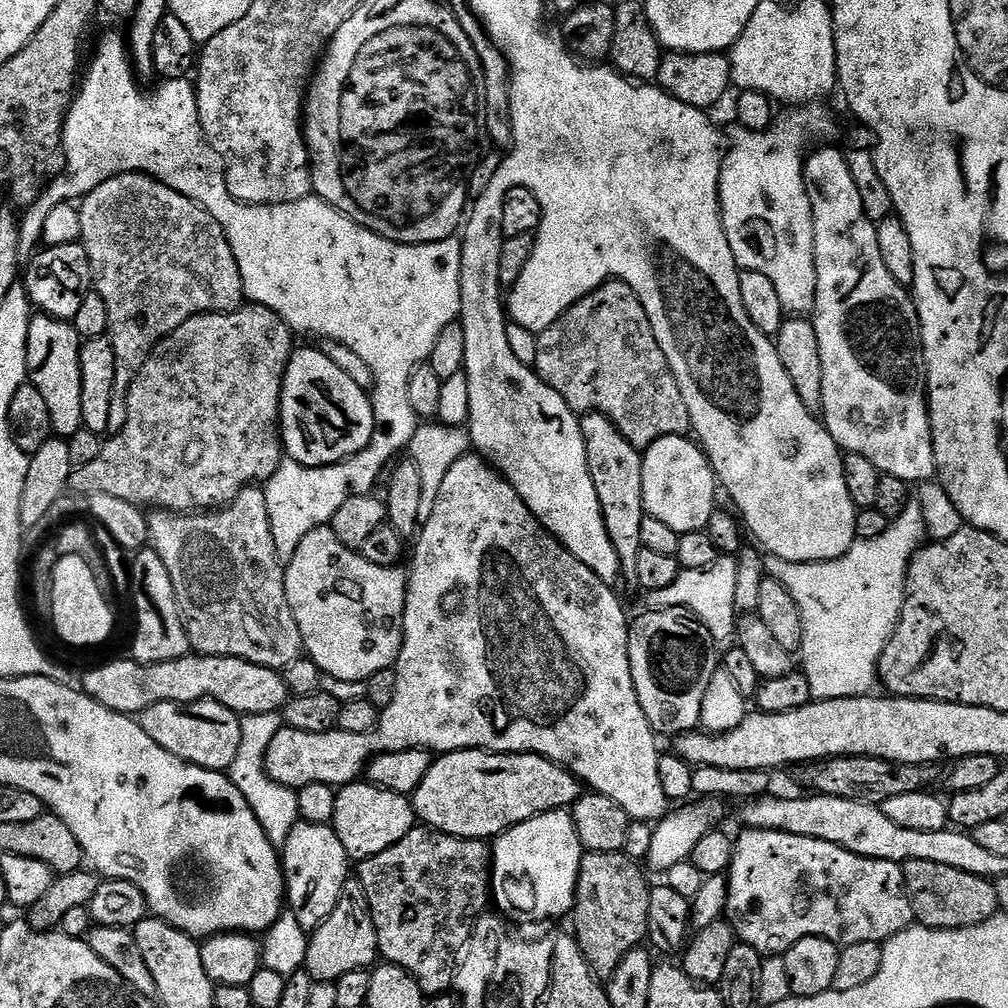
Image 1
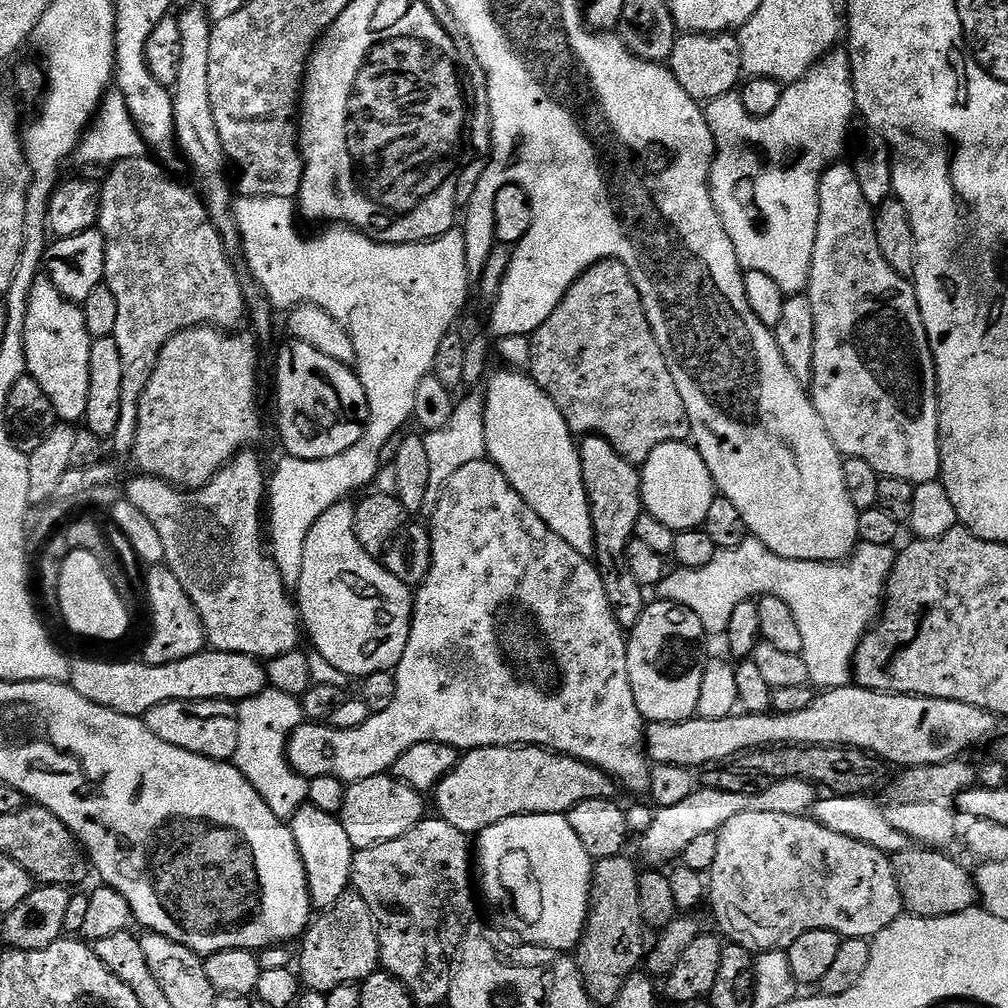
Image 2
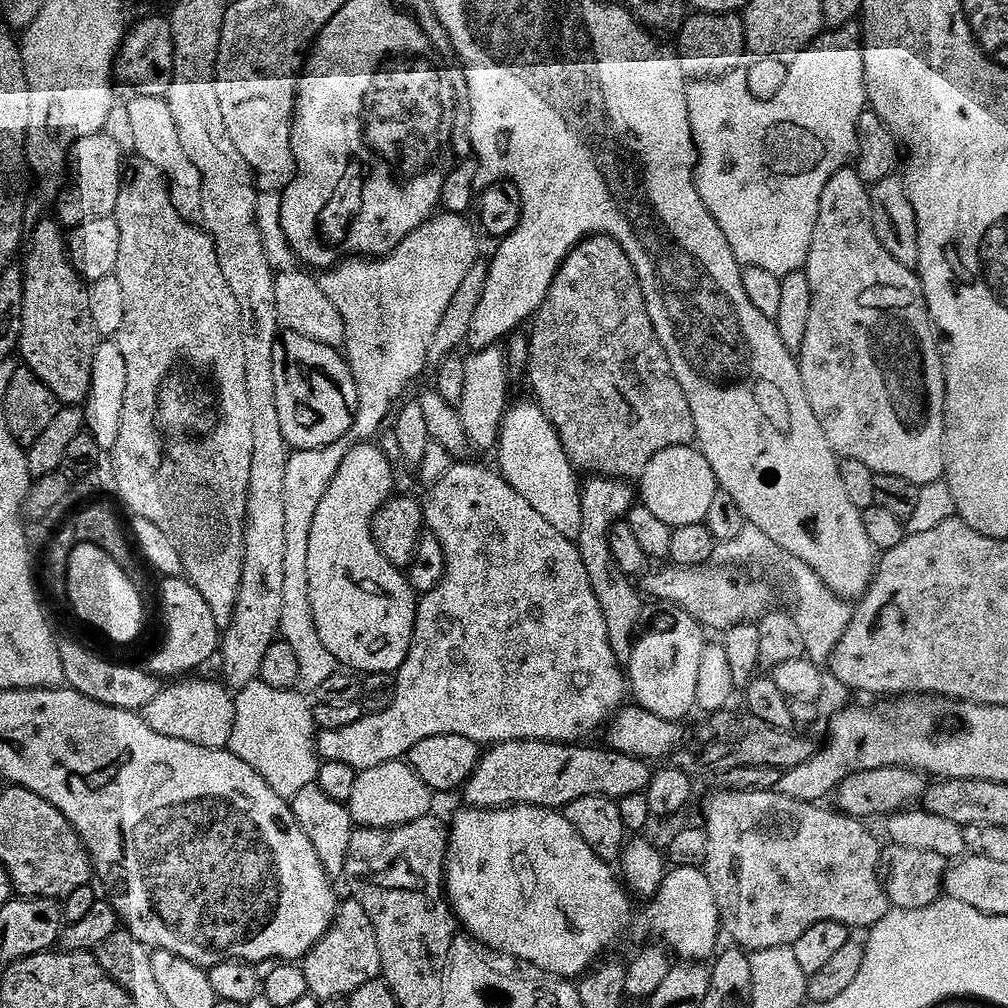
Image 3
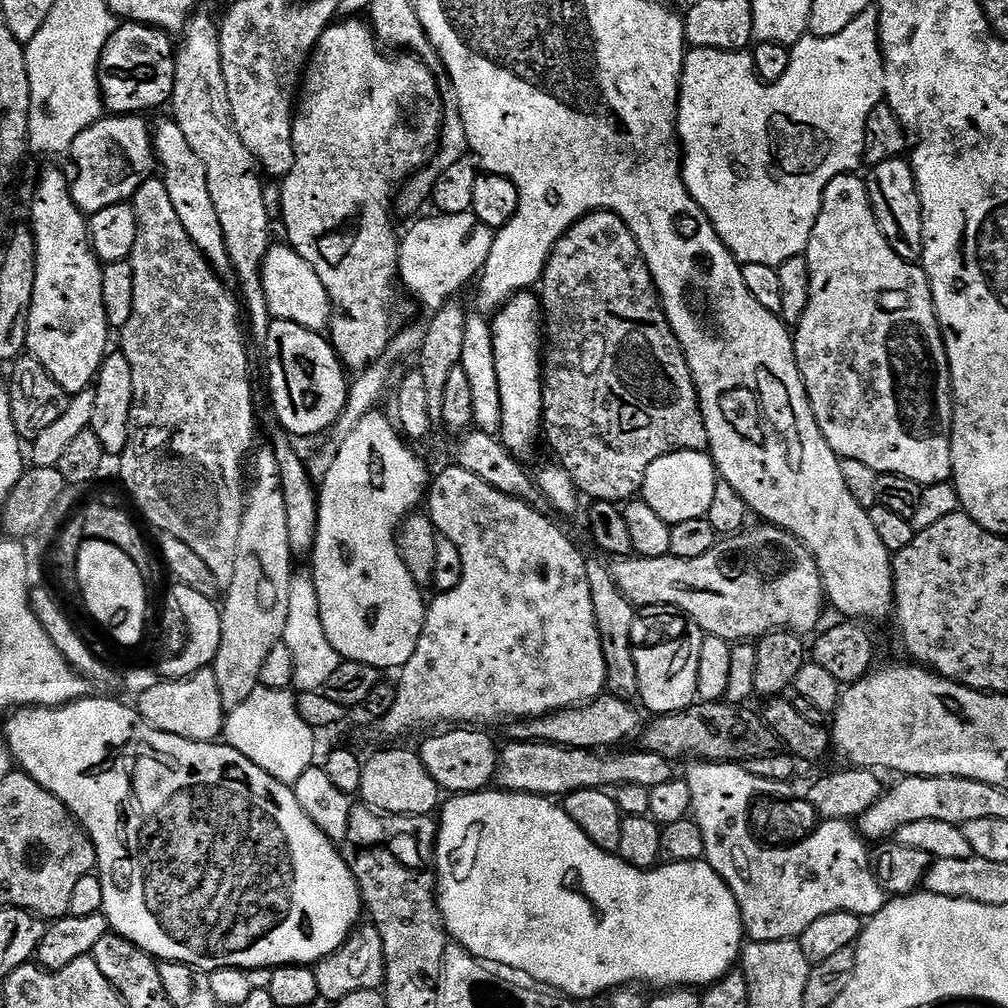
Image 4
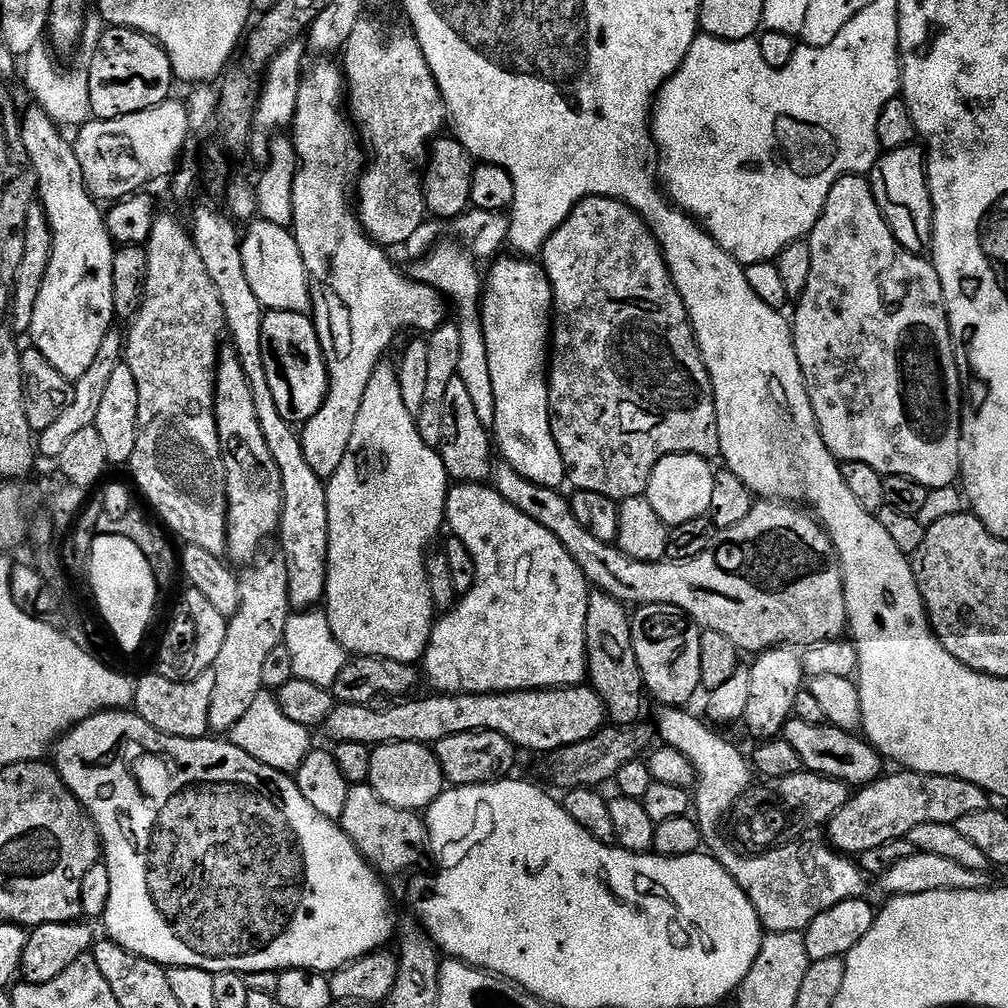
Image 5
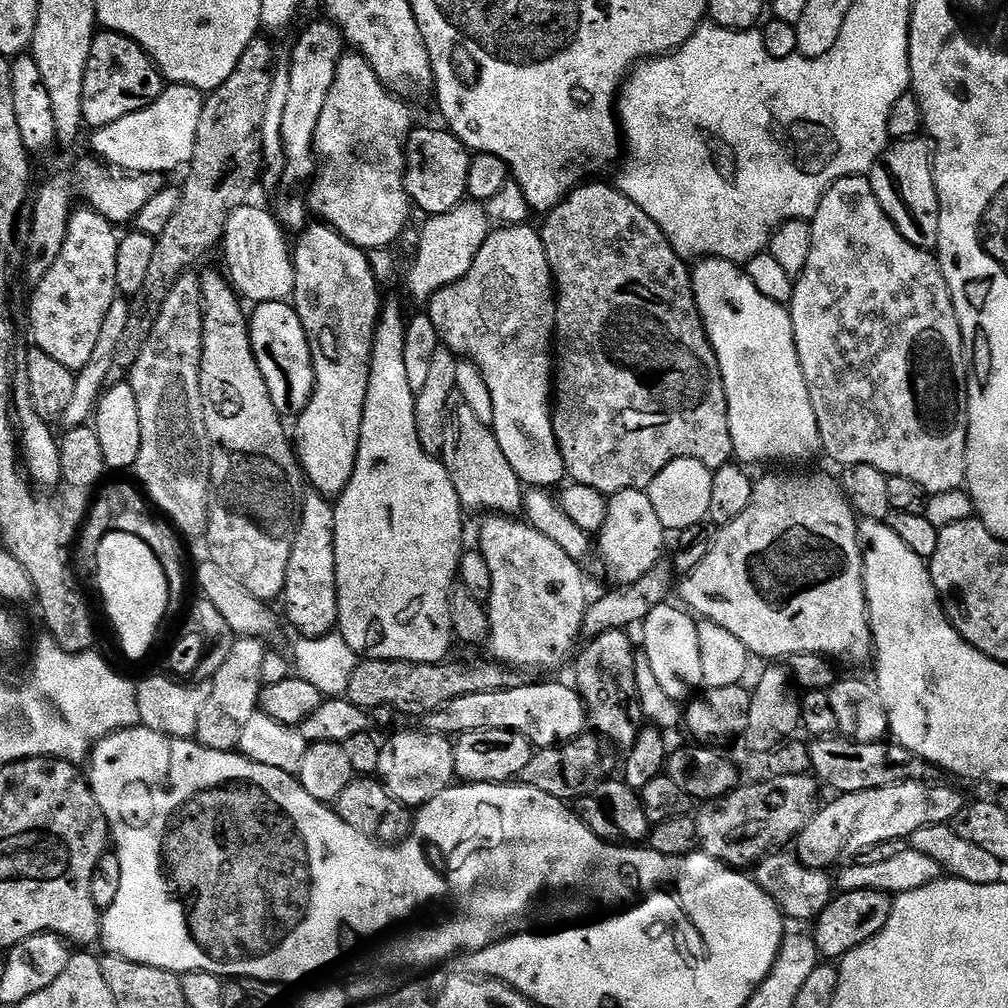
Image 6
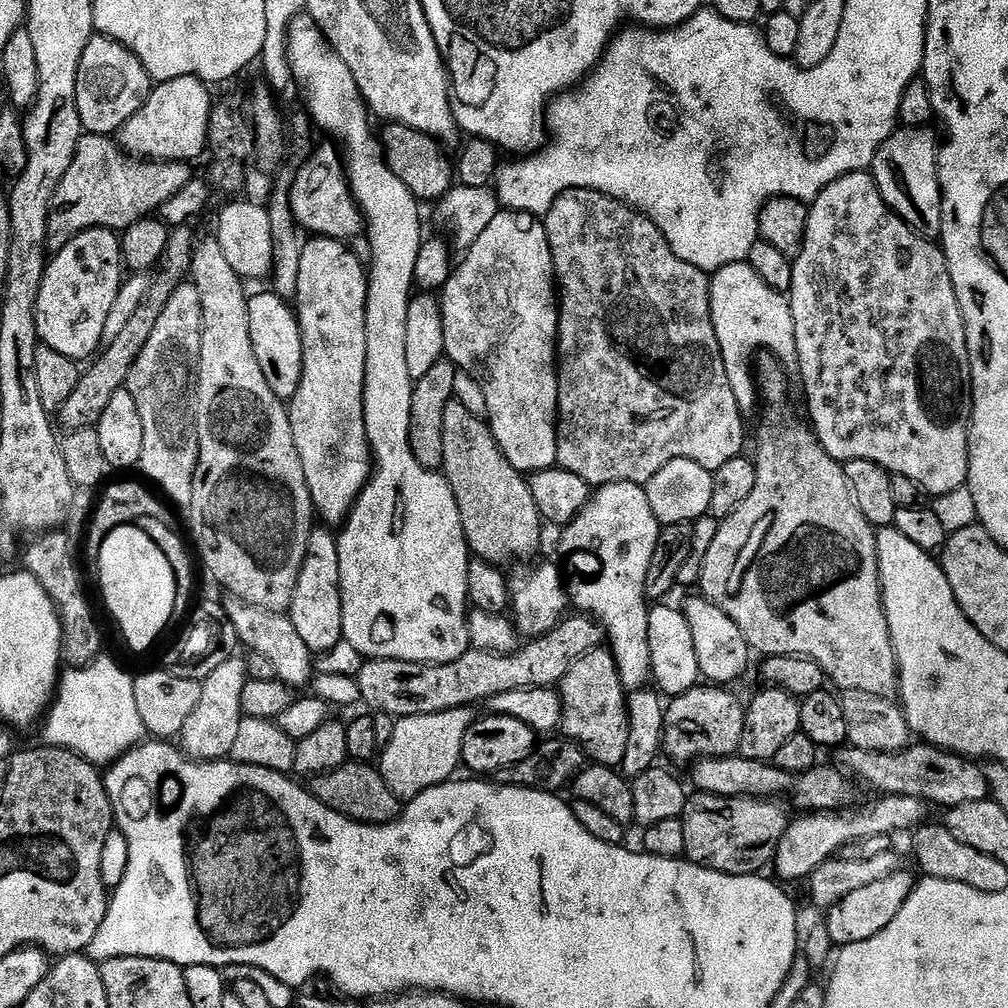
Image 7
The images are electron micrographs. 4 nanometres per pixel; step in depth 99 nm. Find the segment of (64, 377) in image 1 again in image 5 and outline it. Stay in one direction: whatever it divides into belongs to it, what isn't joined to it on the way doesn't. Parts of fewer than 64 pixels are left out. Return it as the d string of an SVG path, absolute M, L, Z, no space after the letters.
M39 106L23 109L20 121L22 146L34 162L34 174L38 174L38 203L44 208L48 225L52 231L52 253L50 266L42 278L42 290L38 290L38 302L34 302L34 318L30 333L31 343L67 380L76 381L90 370L102 338L113 331L112 320L117 319L114 310L114 254L117 245L113 244L108 233L108 222L101 205L93 200L82 178L82 165L78 163L73 141L63 136L61 125L52 120L46 110Z

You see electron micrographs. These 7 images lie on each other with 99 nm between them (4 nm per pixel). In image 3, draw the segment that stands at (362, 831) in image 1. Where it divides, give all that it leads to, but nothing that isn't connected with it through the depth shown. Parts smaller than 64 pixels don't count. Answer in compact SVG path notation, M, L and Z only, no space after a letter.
M391 760L356 773L354 791L350 793L347 806L353 825L361 828L400 828L429 815L433 811L432 799L432 789L418 778L411 764L404 760Z

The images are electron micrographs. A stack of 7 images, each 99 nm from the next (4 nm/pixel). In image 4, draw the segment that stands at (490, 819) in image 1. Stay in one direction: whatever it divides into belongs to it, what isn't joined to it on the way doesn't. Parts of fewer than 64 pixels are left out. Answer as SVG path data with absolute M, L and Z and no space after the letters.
M534 740L508 742L500 752L500 767L496 769L495 783L506 792L528 792L532 796L563 798L574 790L614 790L623 784L650 789L673 780L673 765L666 758L643 750L620 751L624 750L601 754L596 750L564 748L560 744L545 744Z

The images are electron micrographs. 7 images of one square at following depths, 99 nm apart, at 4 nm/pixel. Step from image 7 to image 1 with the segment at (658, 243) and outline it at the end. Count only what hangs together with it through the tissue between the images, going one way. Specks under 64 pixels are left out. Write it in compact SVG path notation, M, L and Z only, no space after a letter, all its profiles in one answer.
M612 278L607 282L601 283L600 287L594 289L593 292L585 294L575 306L568 309L563 316L558 317L547 330L539 333L537 339L537 360L534 368L541 380L546 381L554 390L558 390L558 394L562 394L562 398L571 406L573 412L577 414L602 413L606 418L610 418L614 422L614 426L618 426L620 433L634 447L641 450L648 448L654 441L663 436L683 436L692 427L690 410L686 410L686 402L682 399L682 390L678 390L678 382L666 362L666 354L662 354L662 346L658 346L658 342L654 338L654 330L650 326L646 310L642 306L640 299L634 294L632 287L625 281Z

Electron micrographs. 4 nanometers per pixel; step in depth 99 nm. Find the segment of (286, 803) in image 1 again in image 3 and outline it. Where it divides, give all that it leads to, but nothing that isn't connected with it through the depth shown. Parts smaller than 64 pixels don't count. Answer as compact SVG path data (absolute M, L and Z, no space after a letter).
M261 680L235 693L236 717L228 748L274 790L291 798L306 786L316 783L321 759L316 750L316 713L313 705L299 691L274 690Z

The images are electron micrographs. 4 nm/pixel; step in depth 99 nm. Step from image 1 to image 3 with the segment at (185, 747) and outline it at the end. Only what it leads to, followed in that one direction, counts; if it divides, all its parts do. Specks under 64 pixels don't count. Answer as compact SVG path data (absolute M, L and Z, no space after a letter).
M184 678L179 682L172 682L169 686L161 687L160 692L150 706L142 710L146 726L158 734L166 734L166 738L178 738L182 742L190 742L194 746L203 748L228 748L228 743L234 730L234 718L236 717L236 702L233 693L223 683L215 684L212 680L192 680L196 678Z

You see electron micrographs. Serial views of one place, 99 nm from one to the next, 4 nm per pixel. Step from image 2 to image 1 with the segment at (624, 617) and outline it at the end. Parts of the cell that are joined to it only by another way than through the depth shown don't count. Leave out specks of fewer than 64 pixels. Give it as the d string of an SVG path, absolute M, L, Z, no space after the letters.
M590 412L580 416L582 438L586 442L586 462L590 466L590 478L594 480L594 490L598 492L598 502L610 534L614 550L618 550L620 567L625 573L636 570L636 559L642 542L642 522L645 518L644 499L642 498L641 449L634 447L614 426L610 418L600 412Z

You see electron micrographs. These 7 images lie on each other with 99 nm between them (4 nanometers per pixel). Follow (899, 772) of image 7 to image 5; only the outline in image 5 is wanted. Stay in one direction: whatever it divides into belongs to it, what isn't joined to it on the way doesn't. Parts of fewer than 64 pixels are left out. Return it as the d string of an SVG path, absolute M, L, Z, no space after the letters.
M793 718L786 722L782 738L790 742L790 746L794 746L794 751L798 754L798 758L802 758L807 771L841 780L843 784L849 786L873 784L874 781L881 779L885 771L884 757L867 740L841 728L833 728L827 722L811 724Z

